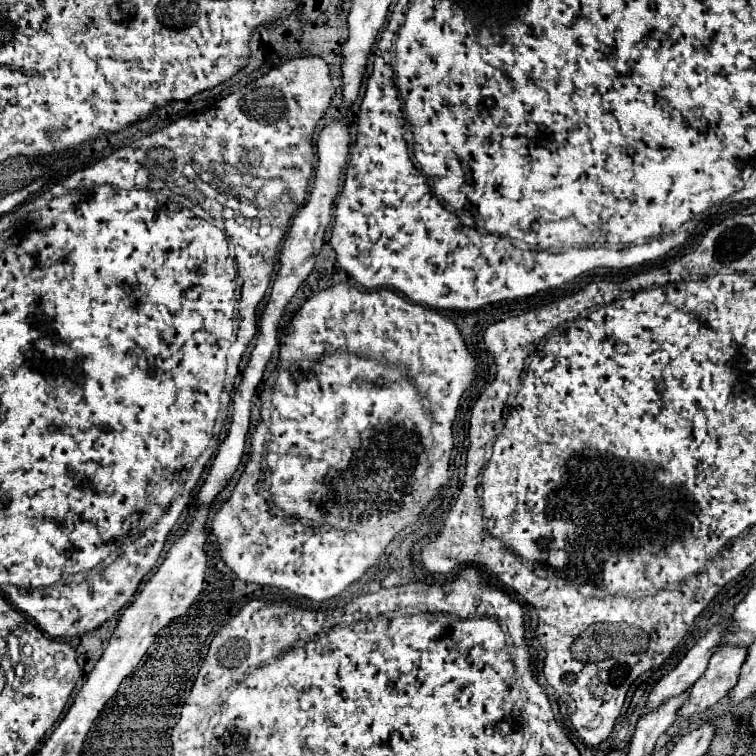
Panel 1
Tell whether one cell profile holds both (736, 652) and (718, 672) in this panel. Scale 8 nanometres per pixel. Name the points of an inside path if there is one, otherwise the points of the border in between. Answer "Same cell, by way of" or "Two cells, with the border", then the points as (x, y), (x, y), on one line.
Same cell, by way of (728, 663)

